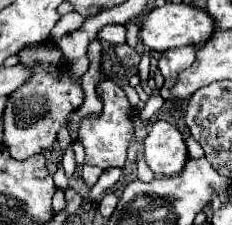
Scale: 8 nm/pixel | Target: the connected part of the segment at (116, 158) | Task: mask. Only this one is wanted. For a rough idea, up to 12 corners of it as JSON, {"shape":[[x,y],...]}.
{"shape":[[114,81],[96,91],[104,103],[80,117],[78,141],[86,165],[124,167],[132,139],[132,111]]}

